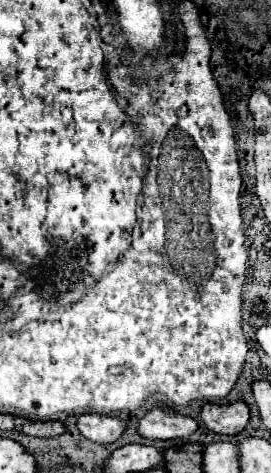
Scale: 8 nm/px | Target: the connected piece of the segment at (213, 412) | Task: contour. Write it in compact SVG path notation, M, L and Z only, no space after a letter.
M245 402L231 404L205 404L201 408L201 422L215 434L239 434L249 420L249 408Z

